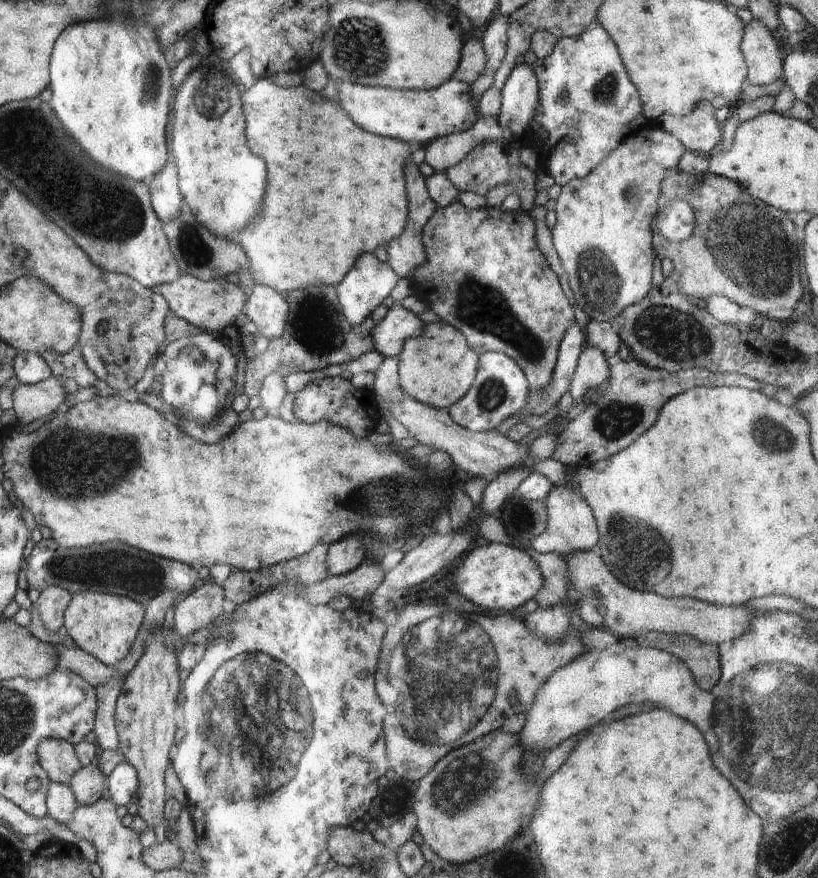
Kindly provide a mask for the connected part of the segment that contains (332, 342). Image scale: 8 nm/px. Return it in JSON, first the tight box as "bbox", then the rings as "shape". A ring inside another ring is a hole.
{"bbox":[243,286,389,400],"shape":[[[316,286],[306,290],[297,289],[284,296],[289,307],[284,335],[270,341],[266,352],[250,359],[247,365],[243,391],[249,400],[258,396],[263,378],[268,373],[277,373],[279,376],[286,377],[299,371],[317,372],[330,365],[355,367],[362,354],[371,352],[375,348],[371,336],[372,330],[384,320],[389,309],[381,305],[372,312],[371,316],[368,316],[367,320],[364,320],[364,323],[352,327],[337,309],[334,288],[334,286],[332,288]]]}

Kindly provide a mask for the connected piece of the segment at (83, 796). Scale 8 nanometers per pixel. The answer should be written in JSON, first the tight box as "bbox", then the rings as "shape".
{"bbox":[68,762,108,805],"shape":[[[96,762],[81,767],[71,777],[68,786],[74,793],[78,805],[93,804],[101,798],[102,794],[108,792],[107,778],[100,773]]]}

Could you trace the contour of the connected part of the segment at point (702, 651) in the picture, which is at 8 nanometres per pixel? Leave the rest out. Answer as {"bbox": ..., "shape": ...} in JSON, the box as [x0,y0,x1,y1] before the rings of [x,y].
{"bbox":[640,632,721,691],"shape":[[[644,632],[640,646],[651,647],[679,659],[702,691],[712,691],[721,681],[720,646],[698,641],[689,635]]]}

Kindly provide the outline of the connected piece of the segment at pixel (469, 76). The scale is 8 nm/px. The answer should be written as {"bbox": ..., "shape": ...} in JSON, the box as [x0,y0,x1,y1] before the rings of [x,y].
{"bbox":[452,39,486,84],"shape":[[[470,39],[463,44],[461,60],[452,78],[472,84],[483,74],[486,62],[482,42]]]}

